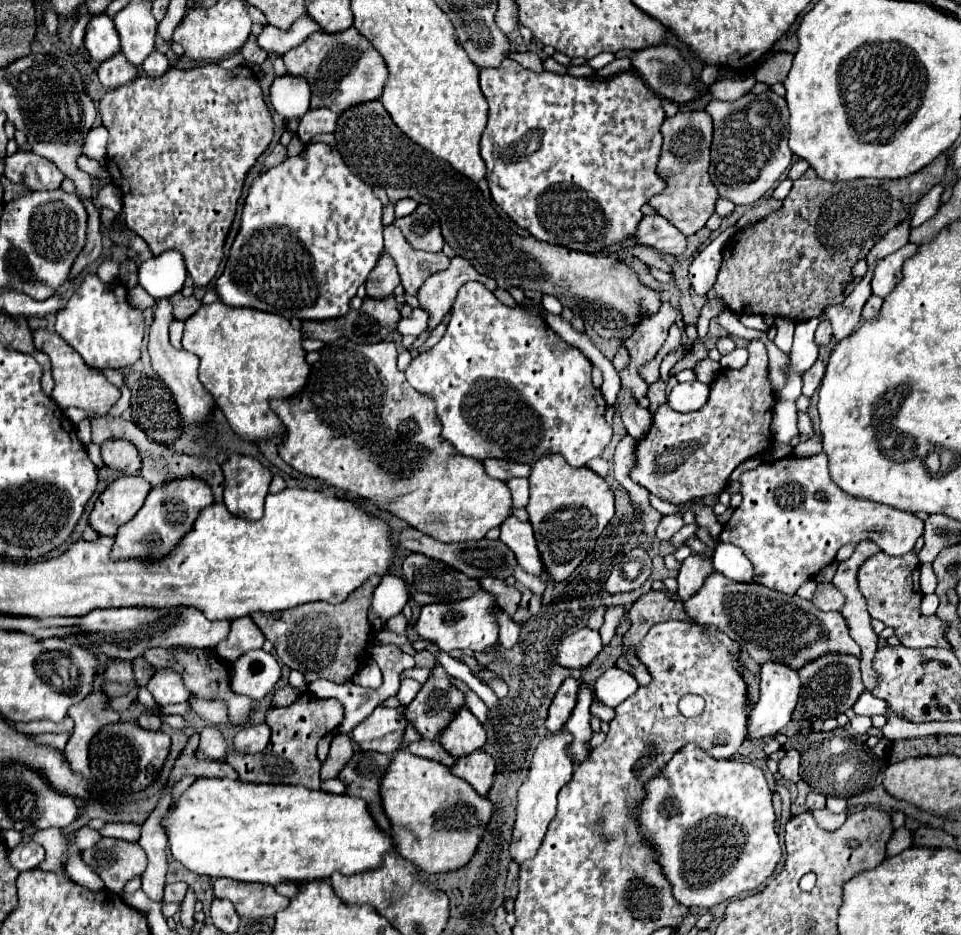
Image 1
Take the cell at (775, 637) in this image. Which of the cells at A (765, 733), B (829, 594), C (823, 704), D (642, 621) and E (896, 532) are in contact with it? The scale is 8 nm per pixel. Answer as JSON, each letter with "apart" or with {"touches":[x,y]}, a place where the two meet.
{"A":{"touches":[783,662]},"B":{"touches":[822,609]},"C":{"touches":[830,652]},"D":{"touches":[685,613]},"E":{"touches":[773,589]}}

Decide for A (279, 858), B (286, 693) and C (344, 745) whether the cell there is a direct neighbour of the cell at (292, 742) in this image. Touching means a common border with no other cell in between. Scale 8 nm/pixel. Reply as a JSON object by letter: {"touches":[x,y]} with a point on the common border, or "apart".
{"A":{"touches":[278,783]},"B":{"touches":[291,703]},"C":{"touches":[319,772]}}

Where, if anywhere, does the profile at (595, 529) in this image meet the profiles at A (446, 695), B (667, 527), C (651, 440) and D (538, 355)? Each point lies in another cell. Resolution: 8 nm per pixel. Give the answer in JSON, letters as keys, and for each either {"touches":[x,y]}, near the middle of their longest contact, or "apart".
{"A":"apart","B":"apart","C":"apart","D":{"touches":[562,457]}}

